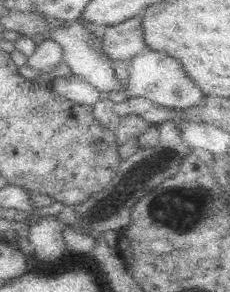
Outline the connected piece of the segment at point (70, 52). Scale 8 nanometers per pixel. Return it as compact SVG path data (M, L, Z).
M64 21L50 31L48 38L61 45L63 63L72 70L74 76L79 76L78 79L90 83L100 93L124 93L126 88L116 78L113 67L94 50L87 35L82 23Z

